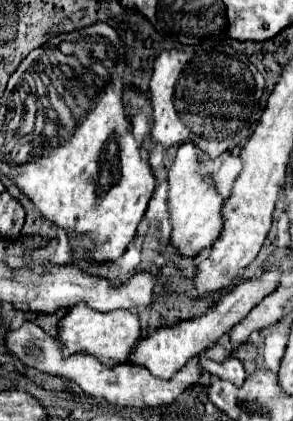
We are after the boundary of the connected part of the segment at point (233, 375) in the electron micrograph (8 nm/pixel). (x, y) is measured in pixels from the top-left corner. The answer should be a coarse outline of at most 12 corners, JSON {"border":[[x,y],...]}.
{"border":[[234,355],[220,363],[202,357],[200,367],[236,385],[246,371]]}

